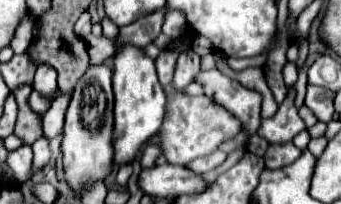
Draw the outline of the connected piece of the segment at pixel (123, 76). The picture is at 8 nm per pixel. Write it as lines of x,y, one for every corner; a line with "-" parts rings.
107,17
101,21
105,37
115,41
113,55
113,93
115,93
115,163
131,163
145,141
151,139
161,127
165,115
166,94
159,82
155,61
145,55
143,47
119,43
119,27

